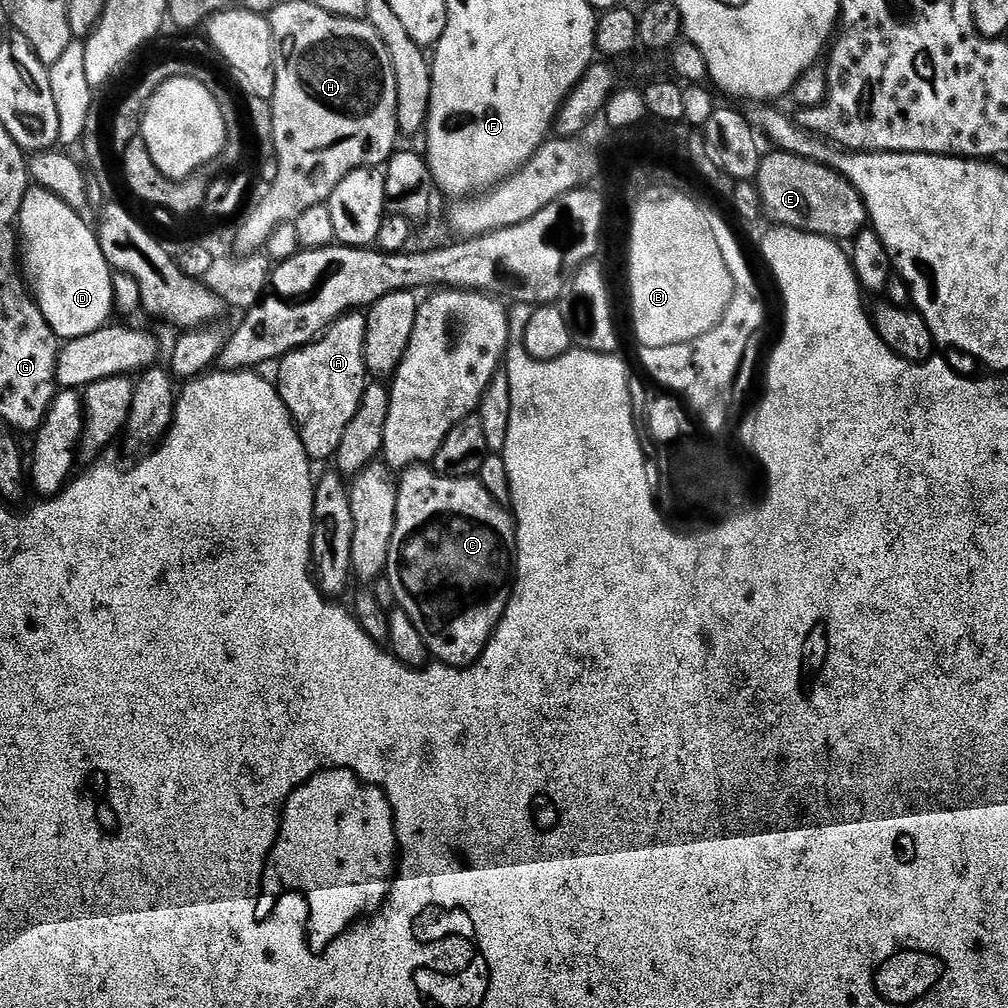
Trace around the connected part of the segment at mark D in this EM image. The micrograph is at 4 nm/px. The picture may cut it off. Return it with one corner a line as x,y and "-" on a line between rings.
29,187
22,198
20,219
18,221
18,260
22,265
26,283
36,304
42,310
42,318
50,322
50,330
67,342
94,334
105,327
114,316
114,297
112,295
112,273
108,260
102,254
99,235
83,220
77,209
66,206
62,198
50,194
44,188

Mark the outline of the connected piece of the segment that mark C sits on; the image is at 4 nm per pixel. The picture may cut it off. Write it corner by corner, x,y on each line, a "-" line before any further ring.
428,466
407,469
401,476
404,477
399,477
396,489
398,514
386,575
394,588
398,607
408,615
410,622
414,622
429,653
439,663
452,668
467,668
483,654
512,596
517,525
511,511
492,497
479,479
440,476

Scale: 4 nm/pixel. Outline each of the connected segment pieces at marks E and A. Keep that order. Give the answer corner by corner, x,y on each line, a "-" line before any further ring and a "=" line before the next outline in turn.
772,150
769,156
768,153
761,155
754,183
756,192
760,196
760,210
763,219
765,221
768,219
769,225
793,228
815,236
827,236
829,240
837,242
851,242
861,231
869,227
868,211
858,190
854,190
854,186
846,177
816,160
807,160
789,152
=
357,310
348,312
335,320
328,327
323,336
288,352
279,361
280,373
274,376
277,392
280,393
282,402
290,406
293,421
300,433
300,441
308,459
313,462
319,460
331,461
338,450
338,442
342,442
342,434
346,434
346,426
350,426
350,418
358,410
358,402
362,398
366,387
366,369
364,367
364,339
366,338
367,315

